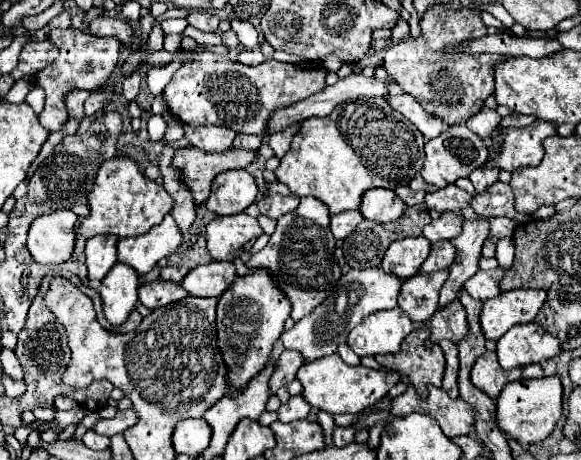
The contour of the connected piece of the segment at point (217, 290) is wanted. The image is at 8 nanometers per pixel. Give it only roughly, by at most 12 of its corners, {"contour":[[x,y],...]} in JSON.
{"contour":[[233,262],[189,270],[181,286],[191,296],[221,296],[235,280]]}

